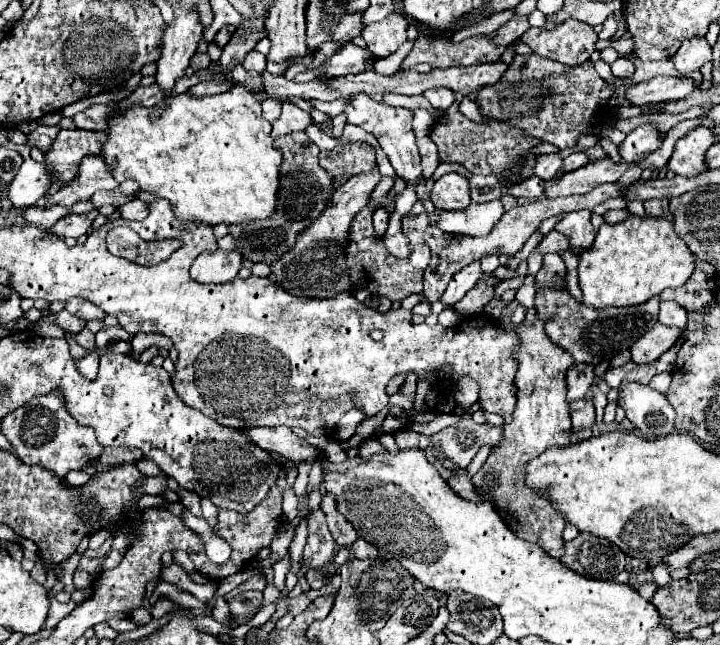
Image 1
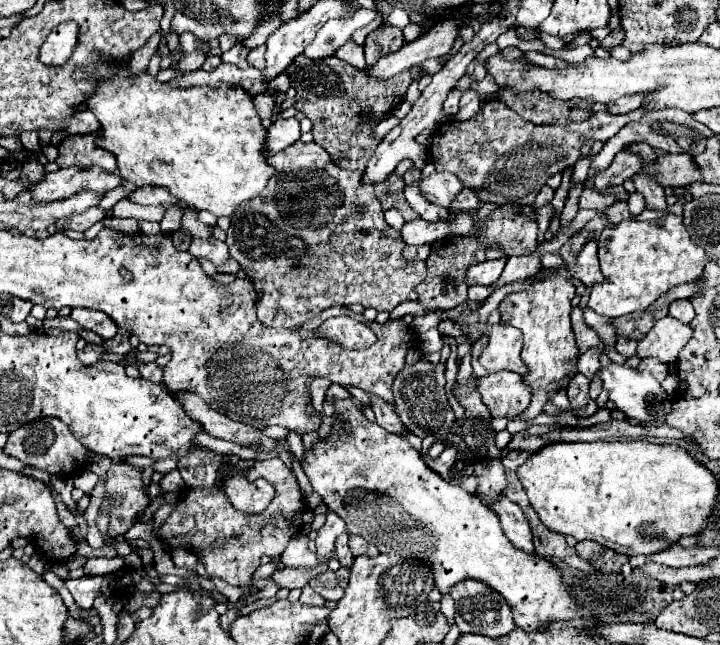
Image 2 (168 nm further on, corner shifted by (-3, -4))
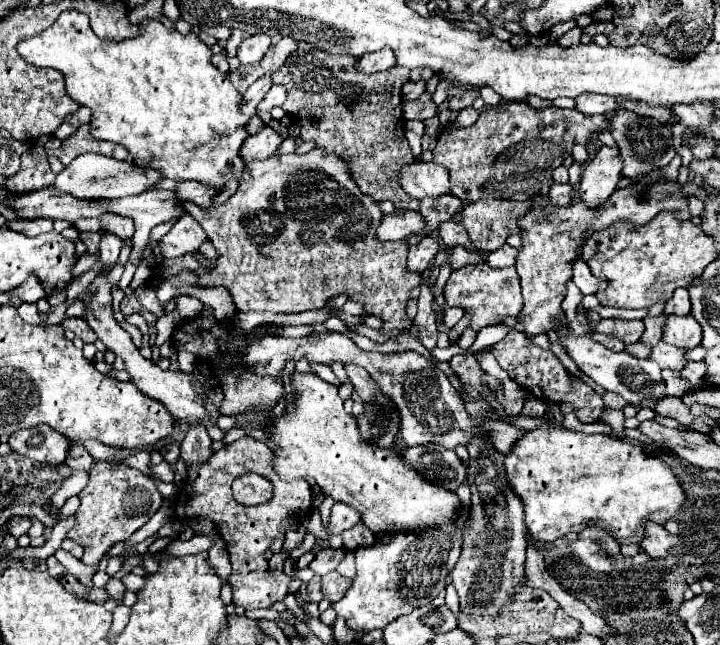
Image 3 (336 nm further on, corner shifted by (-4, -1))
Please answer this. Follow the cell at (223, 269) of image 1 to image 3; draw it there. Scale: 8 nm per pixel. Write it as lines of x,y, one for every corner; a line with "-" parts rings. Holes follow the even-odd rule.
183,213
171,231
159,241
163,257
181,257
185,253
197,251
209,237
203,233
201,225
191,213

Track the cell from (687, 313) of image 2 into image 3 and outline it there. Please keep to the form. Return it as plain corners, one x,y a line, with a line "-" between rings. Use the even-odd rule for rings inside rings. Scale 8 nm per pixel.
677,289
673,293
673,297
665,303
665,313
667,315
689,315
691,311
691,303
689,303
689,293
687,289

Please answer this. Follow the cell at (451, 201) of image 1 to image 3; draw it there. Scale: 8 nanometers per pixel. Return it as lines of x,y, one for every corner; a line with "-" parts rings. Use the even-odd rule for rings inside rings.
411,163
401,169
401,187
415,199
449,193
449,171
437,163

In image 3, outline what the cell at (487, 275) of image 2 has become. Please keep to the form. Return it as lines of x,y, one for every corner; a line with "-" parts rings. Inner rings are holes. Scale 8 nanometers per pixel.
503,245
501,249
489,253
487,259
485,259
485,263
493,265
493,267
511,267
511,265
515,265
517,253
519,253
519,251
513,249
511,245

